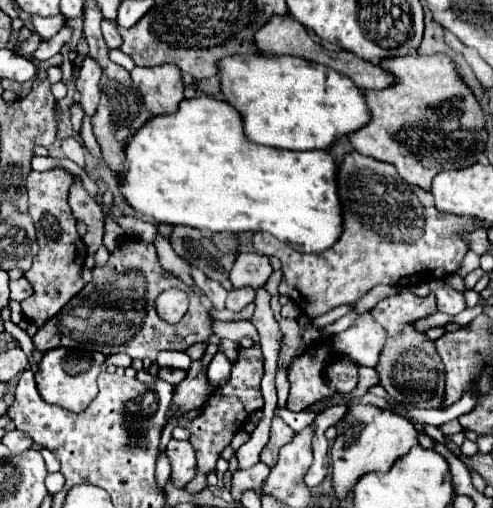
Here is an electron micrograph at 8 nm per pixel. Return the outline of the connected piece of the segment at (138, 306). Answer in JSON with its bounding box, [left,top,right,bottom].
[33,236,213,362]

